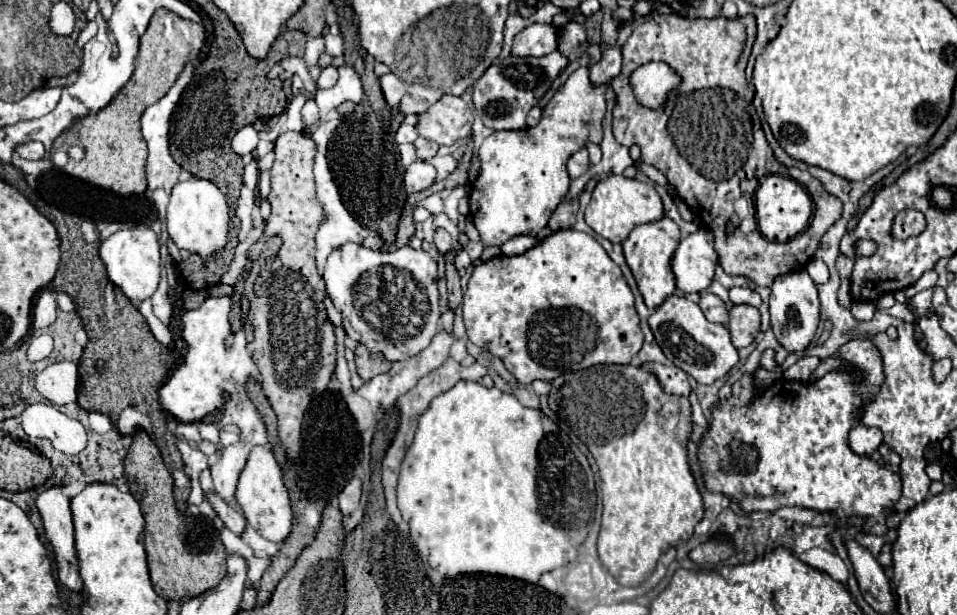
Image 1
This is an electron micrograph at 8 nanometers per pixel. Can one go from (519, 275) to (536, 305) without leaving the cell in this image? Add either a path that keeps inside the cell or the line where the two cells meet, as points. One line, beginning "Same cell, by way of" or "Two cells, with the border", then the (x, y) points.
Same cell, by way of (532, 289)

